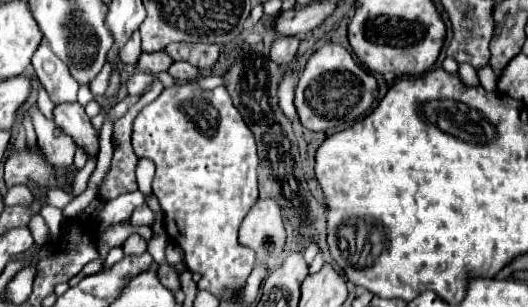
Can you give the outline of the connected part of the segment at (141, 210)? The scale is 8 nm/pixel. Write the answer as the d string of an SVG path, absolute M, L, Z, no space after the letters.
M144 205L144 207L138 207L138 209L132 213L130 221L132 221L132 225L152 225L152 223L154 223L154 213L150 211L148 205Z

